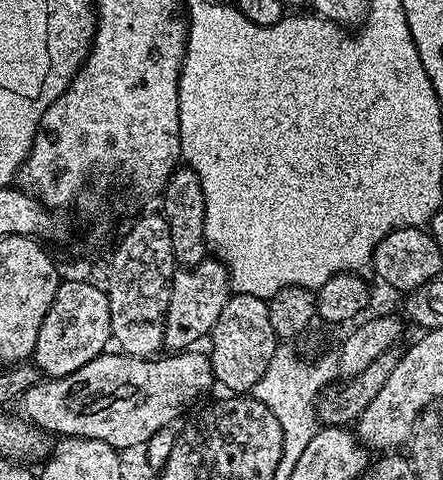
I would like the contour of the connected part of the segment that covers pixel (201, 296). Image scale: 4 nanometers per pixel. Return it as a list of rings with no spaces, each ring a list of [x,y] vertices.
[[[207,257],[193,264],[189,269],[178,269],[174,273],[174,282],[170,285],[170,304],[164,325],[163,348],[167,352],[185,352],[209,336],[216,325],[216,317],[220,317],[220,309],[224,309],[226,300],[230,298],[230,275],[221,259]]]

